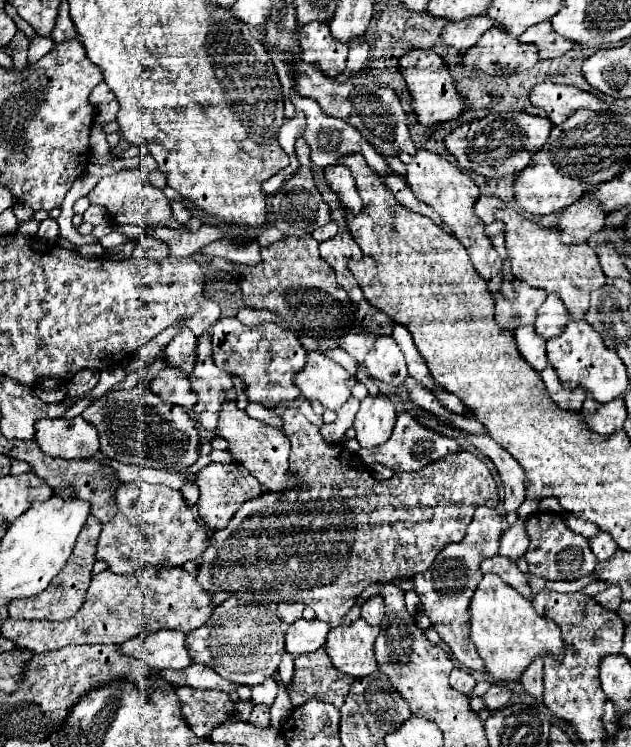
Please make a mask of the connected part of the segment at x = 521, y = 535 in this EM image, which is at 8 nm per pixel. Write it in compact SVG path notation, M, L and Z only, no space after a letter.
M516 519L514 525L510 525L502 537L500 537L500 555L506 555L510 559L518 559L528 549L528 535L524 529L524 521Z

